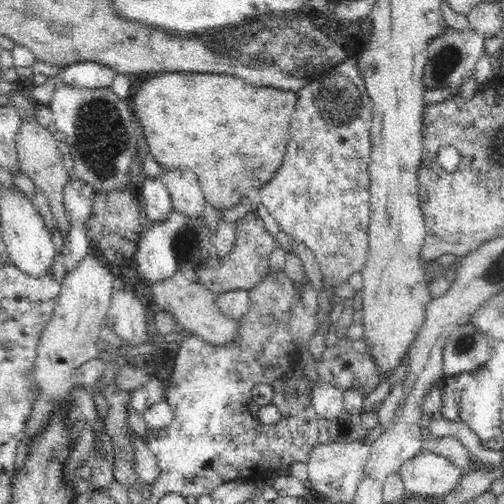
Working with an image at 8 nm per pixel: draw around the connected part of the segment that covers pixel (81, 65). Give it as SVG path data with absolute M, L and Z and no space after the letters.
M77 62L62 67L60 80L72 88L108 88L114 80L111 68L95 62Z

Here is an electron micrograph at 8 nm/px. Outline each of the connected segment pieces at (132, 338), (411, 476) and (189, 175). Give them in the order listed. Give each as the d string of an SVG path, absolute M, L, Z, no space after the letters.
M113 289L106 324L129 346L140 346L148 340L145 307L128 290Z
M423 451L413 456L410 460L407 460L398 471L403 480L406 497L419 495L432 499L448 494L458 484L460 477L466 474L464 468L458 468L445 456Z
M166 170L160 179L170 193L173 208L178 212L196 218L203 214L205 196L195 172L187 170Z

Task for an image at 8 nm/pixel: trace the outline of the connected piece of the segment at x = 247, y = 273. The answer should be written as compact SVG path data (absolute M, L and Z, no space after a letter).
M257 212L248 213L235 224L235 245L233 250L223 257L210 257L204 260L195 270L195 276L202 286L205 286L217 296L234 289L250 291L269 274L270 255L276 245L275 238L266 230Z

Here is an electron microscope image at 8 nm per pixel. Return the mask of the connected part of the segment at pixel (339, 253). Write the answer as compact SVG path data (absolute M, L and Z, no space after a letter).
M354 59L343 60L340 64L334 65L328 72L324 73L316 80L311 80L296 92L298 100L295 110L290 119L290 140L288 141L286 152L280 168L257 193L257 201L262 202L262 206L268 208L271 216L276 220L278 228L298 242L302 242L310 248L320 265L321 272L326 281L325 290L335 298L333 287L338 283L347 282L348 277L354 272L361 272L365 267L369 249L369 222L370 222L370 175L369 175L369 154L371 153L371 120L372 120L372 100L367 94L364 77L358 69L358 63Z

